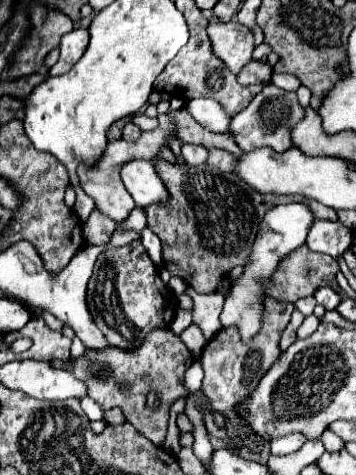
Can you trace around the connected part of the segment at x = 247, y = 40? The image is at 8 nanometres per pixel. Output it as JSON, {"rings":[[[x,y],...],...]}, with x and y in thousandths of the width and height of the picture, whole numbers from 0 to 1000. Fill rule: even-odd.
{"rings":[[[666,42],[649,46],[593,46],[581,55],[581,72],[593,84],[593,105],[615,126],[638,135],[649,152],[671,152],[694,131],[705,131],[711,109],[711,72],[671,51]]]}

